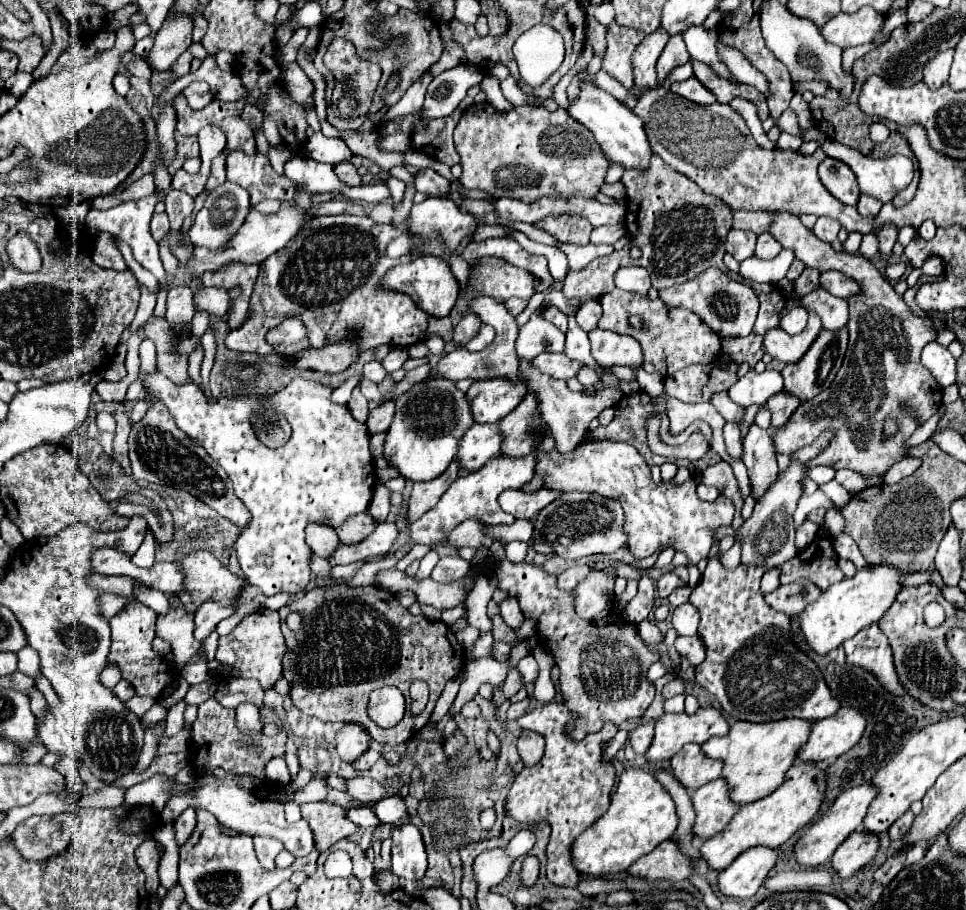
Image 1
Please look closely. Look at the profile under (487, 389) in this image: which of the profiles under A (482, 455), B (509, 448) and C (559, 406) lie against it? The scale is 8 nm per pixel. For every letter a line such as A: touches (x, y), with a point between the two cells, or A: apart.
A: touches (487, 423)
B: touches (514, 408)
C: touches (523, 383)

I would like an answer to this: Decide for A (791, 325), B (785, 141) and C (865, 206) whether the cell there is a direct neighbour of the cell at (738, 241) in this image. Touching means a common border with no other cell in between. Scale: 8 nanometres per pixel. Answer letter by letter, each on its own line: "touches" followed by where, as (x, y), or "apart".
A: apart
B: apart
C: apart

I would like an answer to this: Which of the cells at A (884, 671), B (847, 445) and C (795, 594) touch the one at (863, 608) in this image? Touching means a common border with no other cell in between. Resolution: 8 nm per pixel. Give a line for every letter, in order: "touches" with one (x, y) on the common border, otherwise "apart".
A: touches (858, 632)
B: apart
C: touches (808, 604)

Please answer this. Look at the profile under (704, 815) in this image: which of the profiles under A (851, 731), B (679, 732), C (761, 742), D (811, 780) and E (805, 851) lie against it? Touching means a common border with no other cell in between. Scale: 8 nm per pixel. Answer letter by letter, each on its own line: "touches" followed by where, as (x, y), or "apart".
A: apart
B: apart
C: touches (728, 792)
D: touches (723, 827)
E: apart

